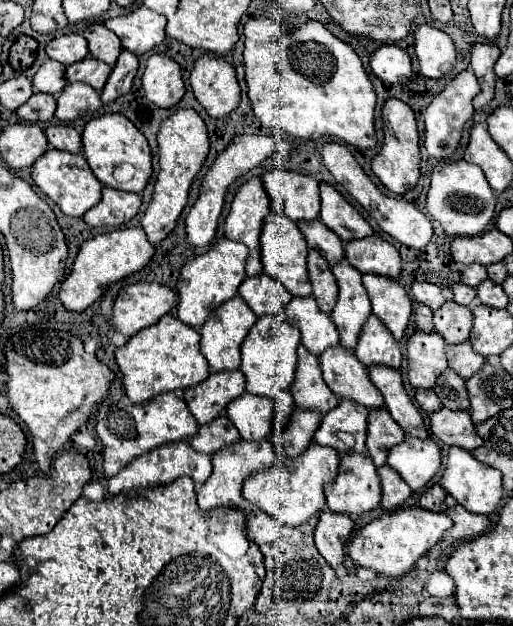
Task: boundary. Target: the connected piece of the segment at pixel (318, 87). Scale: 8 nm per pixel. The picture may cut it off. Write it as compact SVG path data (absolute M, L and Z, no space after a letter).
M267 17L248 20L244 26L244 36L246 36L244 72L246 72L248 98L254 116L262 122L262 126L280 128L302 140L316 140L322 136L330 136L332 140L340 140L362 150L376 146L376 130L374 130L376 92L370 84L370 78L358 54L346 42L338 40L330 30L324 28L324 24L316 20L306 20L300 28L294 28L284 21L277 22Z

